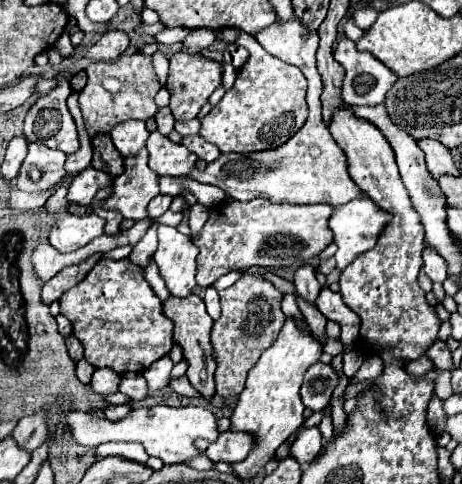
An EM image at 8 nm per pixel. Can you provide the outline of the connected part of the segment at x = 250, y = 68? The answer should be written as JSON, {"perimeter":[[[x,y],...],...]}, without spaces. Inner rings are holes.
{"perimeter":[[[248,33],[236,37],[236,45],[248,49],[250,59],[238,71],[234,87],[224,93],[222,101],[212,107],[212,111],[200,121],[200,135],[214,143],[222,153],[252,153],[278,147],[286,143],[306,121],[308,105],[306,105],[306,79],[302,71],[294,65],[288,65],[256,43],[256,39]]]}

